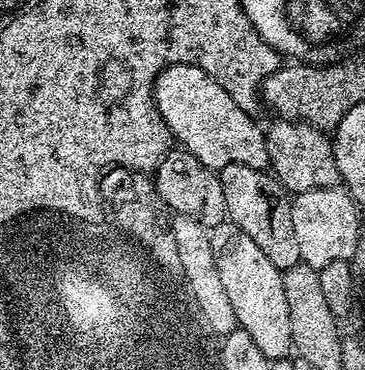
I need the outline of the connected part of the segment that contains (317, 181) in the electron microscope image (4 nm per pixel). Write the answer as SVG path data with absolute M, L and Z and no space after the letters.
M278 118L273 122L275 124L271 128L265 129L268 158L273 175L278 177L287 192L297 194L321 188L337 188L342 184L331 137L323 129L303 124L300 120Z

